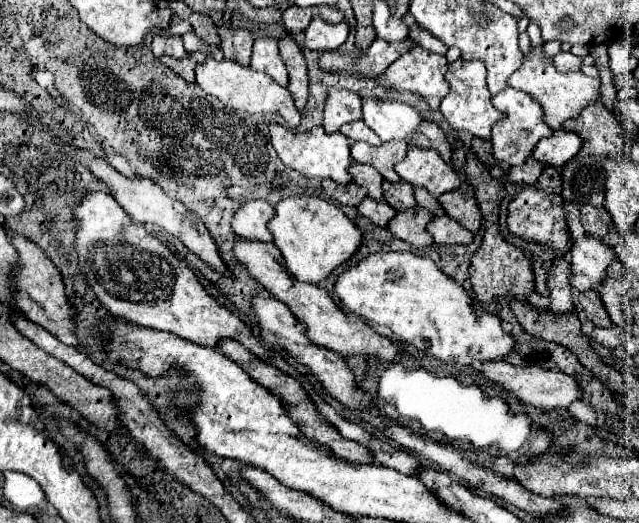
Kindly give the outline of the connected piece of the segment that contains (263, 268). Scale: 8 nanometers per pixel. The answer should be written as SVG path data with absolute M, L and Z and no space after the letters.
M237 237L233 243L233 253L235 253L235 259L249 271L249 275L255 281L259 281L275 299L285 303L291 309L291 313L295 315L295 319L301 325L305 325L305 335L311 343L331 349L331 351L339 353L341 357L367 355L367 357L375 357L381 363L391 363L397 357L399 347L395 347L393 341L377 335L371 327L367 327L363 323L347 321L345 313L341 313L337 303L329 297L329 293L323 287L303 283L303 281L291 277L285 269L285 261L275 243L261 243L261 241L249 241L249 239Z

